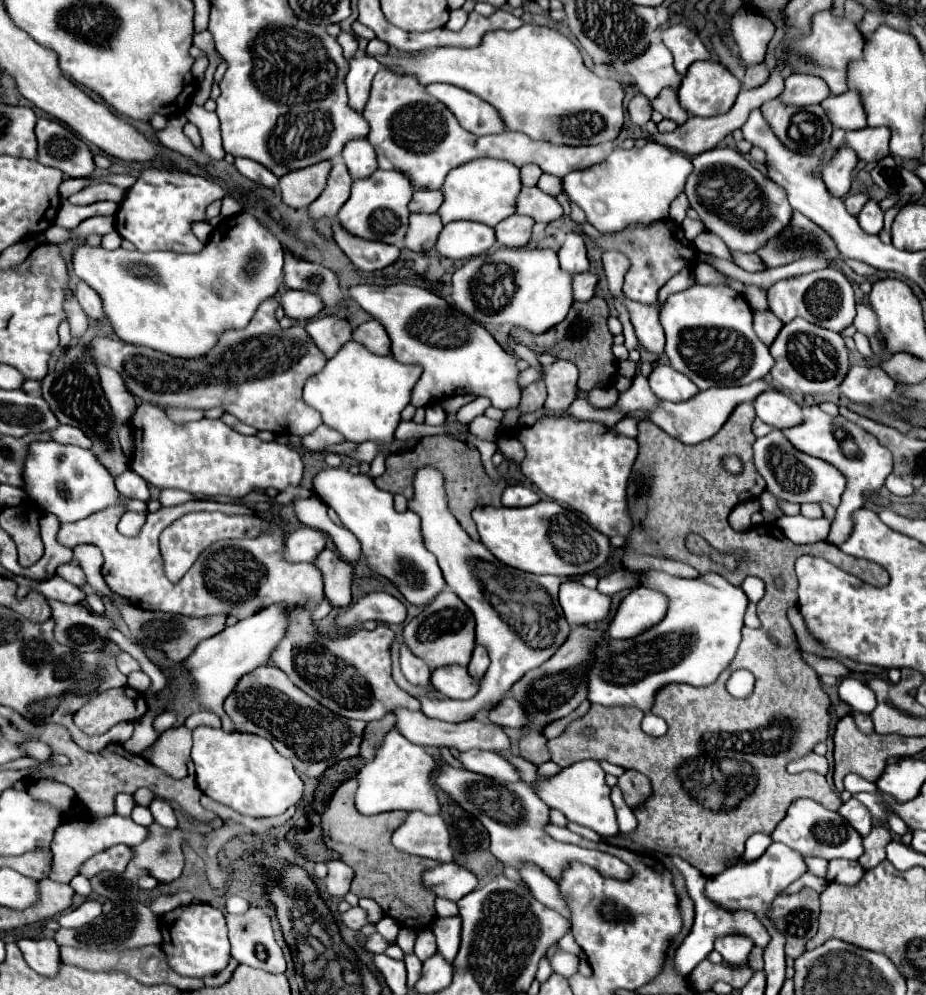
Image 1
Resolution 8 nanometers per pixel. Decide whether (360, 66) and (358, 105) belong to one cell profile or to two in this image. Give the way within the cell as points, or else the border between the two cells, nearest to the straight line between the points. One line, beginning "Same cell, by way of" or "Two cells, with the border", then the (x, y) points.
Same cell, by way of (361, 86)

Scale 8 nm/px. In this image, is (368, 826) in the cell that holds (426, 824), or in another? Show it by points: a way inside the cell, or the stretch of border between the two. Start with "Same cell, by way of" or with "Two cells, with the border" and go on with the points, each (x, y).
Two cells, with the border (407, 812), (403, 824), (392, 834), (390, 842), (393, 844), (393, 847), (396, 847), (402, 854), (406, 853), (407, 855), (424, 857), (439, 863)

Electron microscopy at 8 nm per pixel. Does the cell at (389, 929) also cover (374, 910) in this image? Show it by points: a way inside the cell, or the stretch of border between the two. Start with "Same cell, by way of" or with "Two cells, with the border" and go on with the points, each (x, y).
Two cells, with the border (375, 925), (384, 916)

